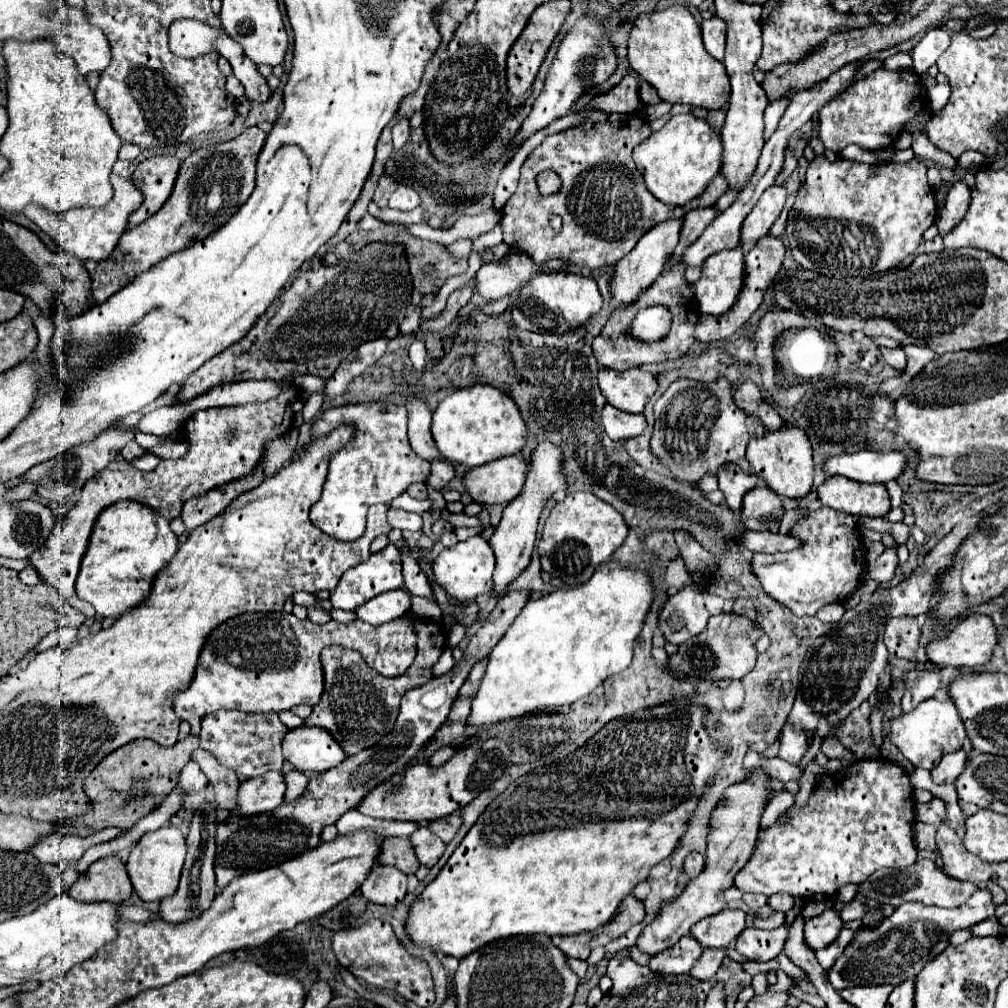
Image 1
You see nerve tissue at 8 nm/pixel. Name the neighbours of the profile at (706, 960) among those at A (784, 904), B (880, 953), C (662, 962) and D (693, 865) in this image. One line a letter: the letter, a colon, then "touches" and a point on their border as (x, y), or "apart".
A: apart
B: apart
C: touches (696, 961)
D: apart

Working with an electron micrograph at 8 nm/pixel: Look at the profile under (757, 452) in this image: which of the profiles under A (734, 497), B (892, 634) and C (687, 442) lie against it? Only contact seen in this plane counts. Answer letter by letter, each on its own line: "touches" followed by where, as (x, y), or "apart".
A: touches (757, 476)
B: apart
C: touches (746, 448)

